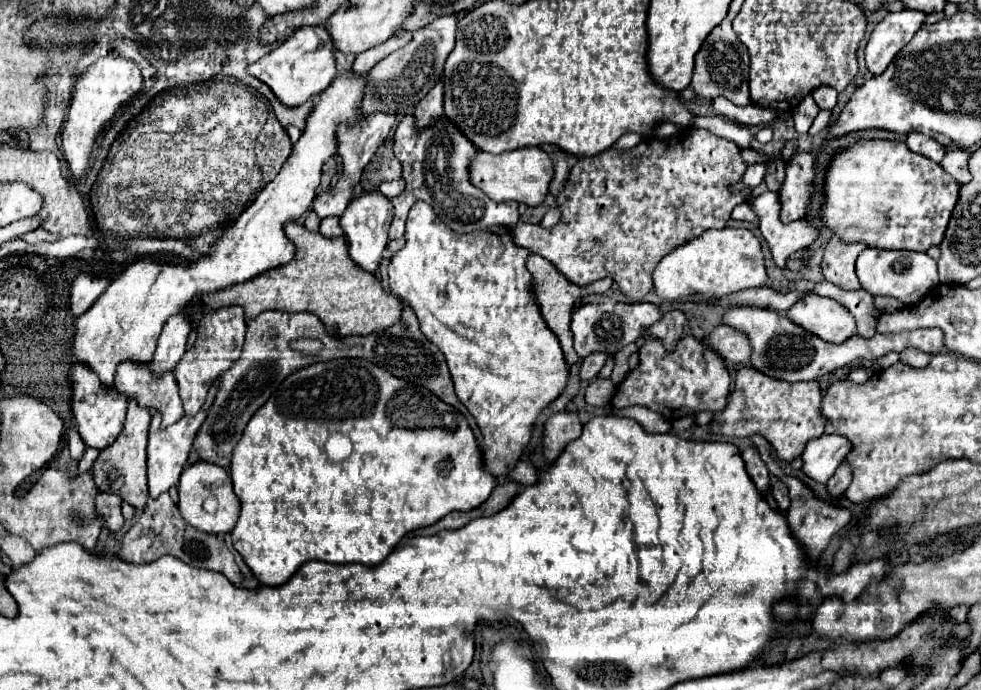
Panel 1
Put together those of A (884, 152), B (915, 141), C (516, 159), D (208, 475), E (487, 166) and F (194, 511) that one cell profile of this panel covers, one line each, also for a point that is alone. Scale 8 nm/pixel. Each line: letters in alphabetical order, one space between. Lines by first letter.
A
B
C E
D F

